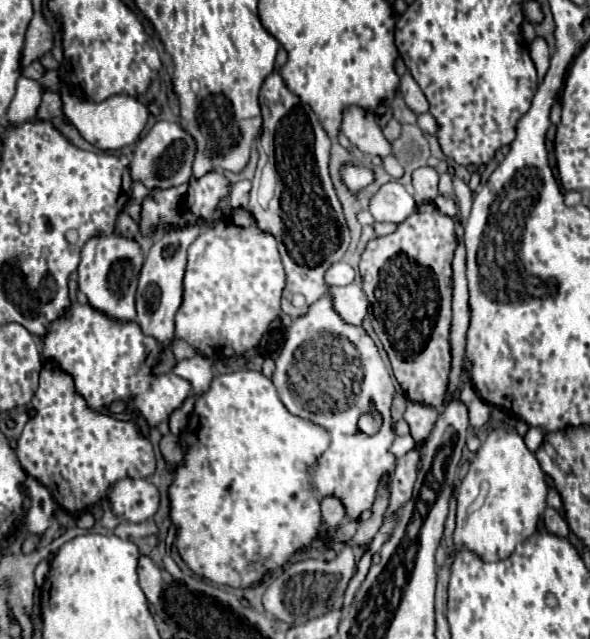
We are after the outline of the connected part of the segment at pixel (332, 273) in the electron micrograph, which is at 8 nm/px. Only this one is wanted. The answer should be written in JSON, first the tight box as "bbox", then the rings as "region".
{"bbox":[325,261,355,285],"region":[[[339,261],[339,263],[335,263],[327,269],[325,283],[329,283],[329,285],[347,285],[347,283],[353,283],[353,277],[355,277],[353,267],[345,261]]]}

